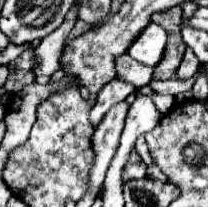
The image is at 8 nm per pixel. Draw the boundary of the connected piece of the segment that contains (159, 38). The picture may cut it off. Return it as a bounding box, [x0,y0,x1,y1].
[128,22,166,68]

